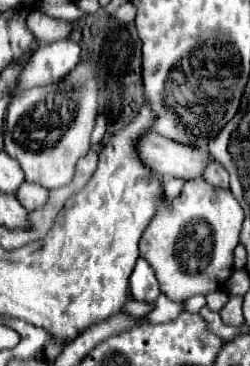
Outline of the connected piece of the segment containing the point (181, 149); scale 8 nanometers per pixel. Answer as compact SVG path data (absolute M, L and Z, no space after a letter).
M156 131L142 137L138 155L152 171L158 171L158 175L180 177L184 181L202 177L204 169L214 161L208 151L176 143Z

